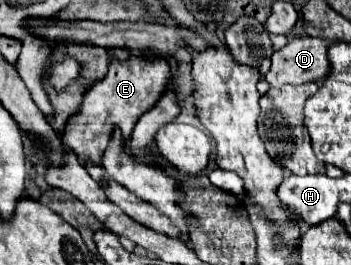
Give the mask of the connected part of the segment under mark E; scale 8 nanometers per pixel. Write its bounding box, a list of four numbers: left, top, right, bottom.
[62,54,170,166]

